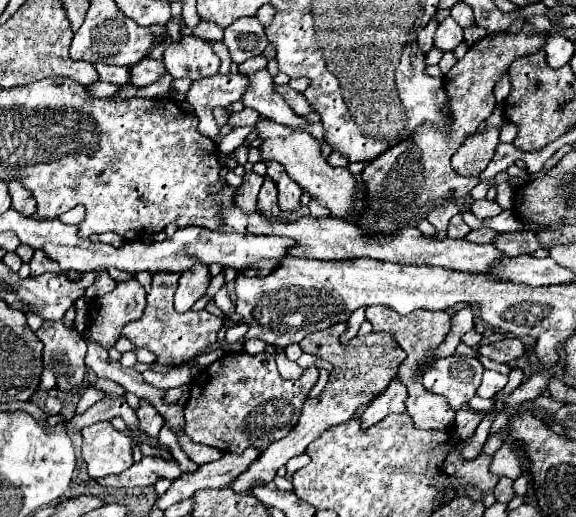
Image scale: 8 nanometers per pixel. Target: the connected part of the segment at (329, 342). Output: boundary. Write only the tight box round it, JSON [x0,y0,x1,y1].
[228,324,406,492]

